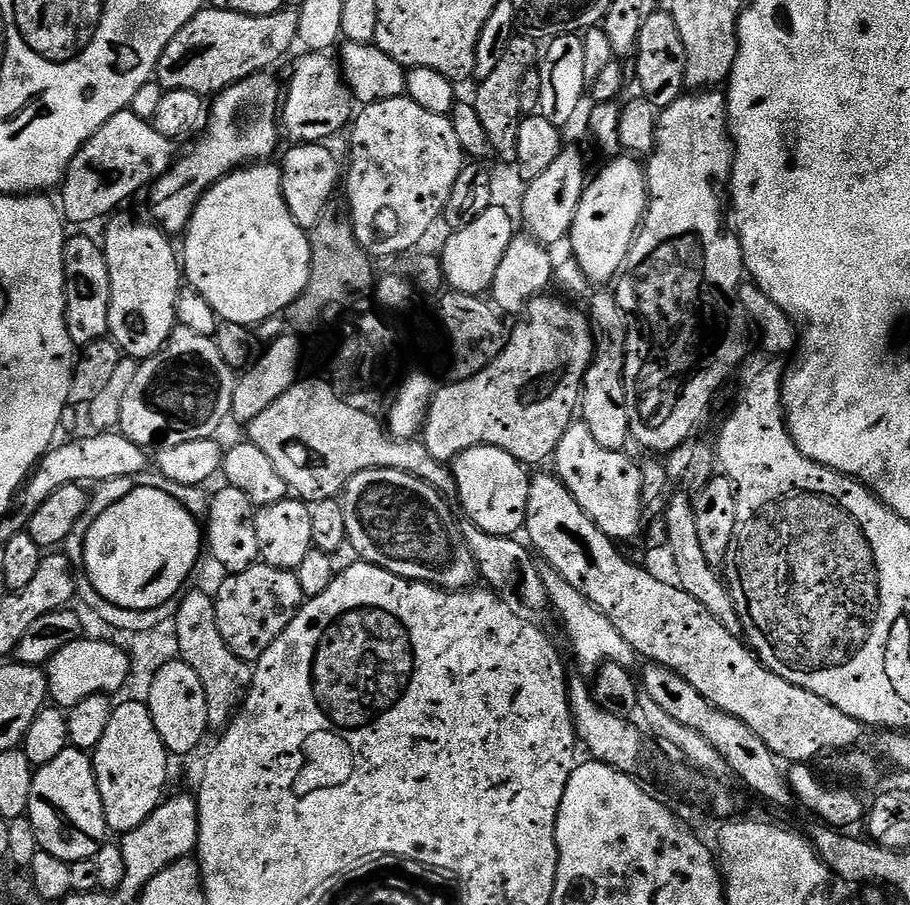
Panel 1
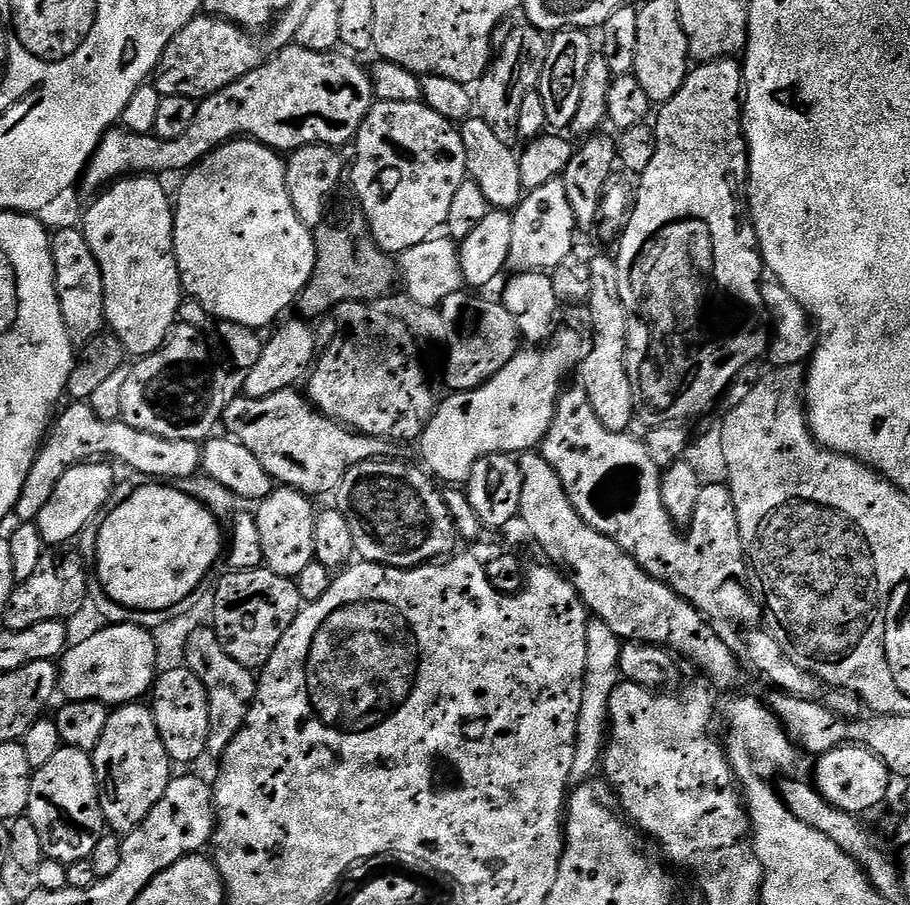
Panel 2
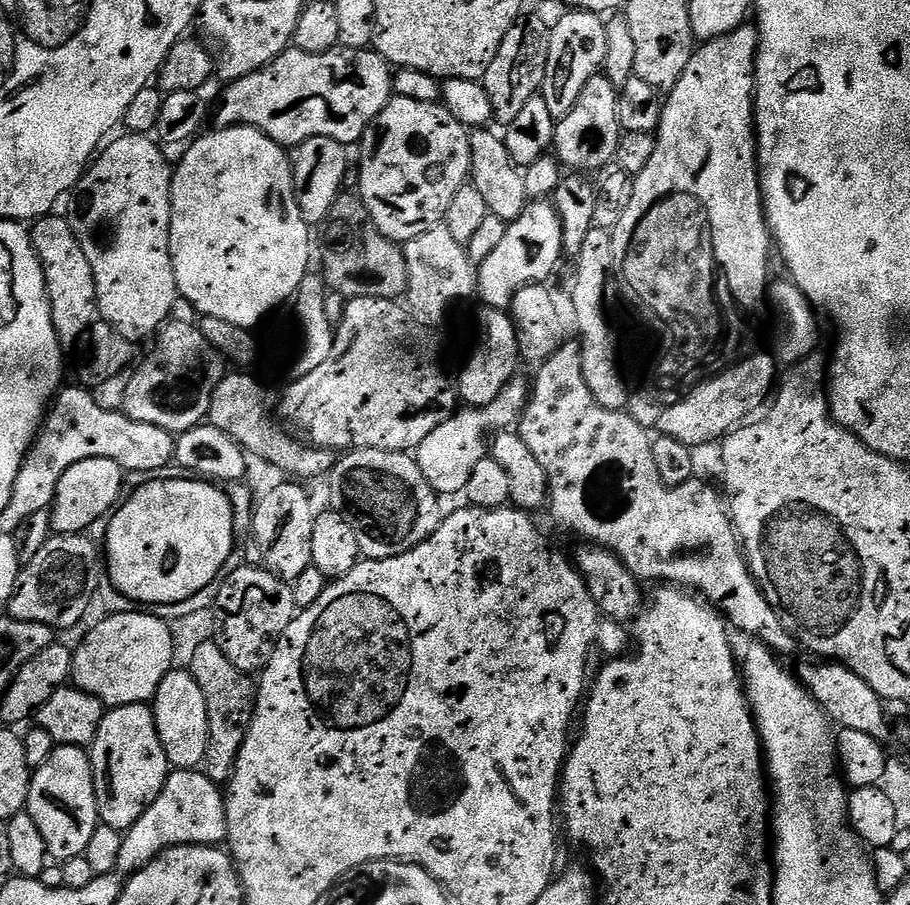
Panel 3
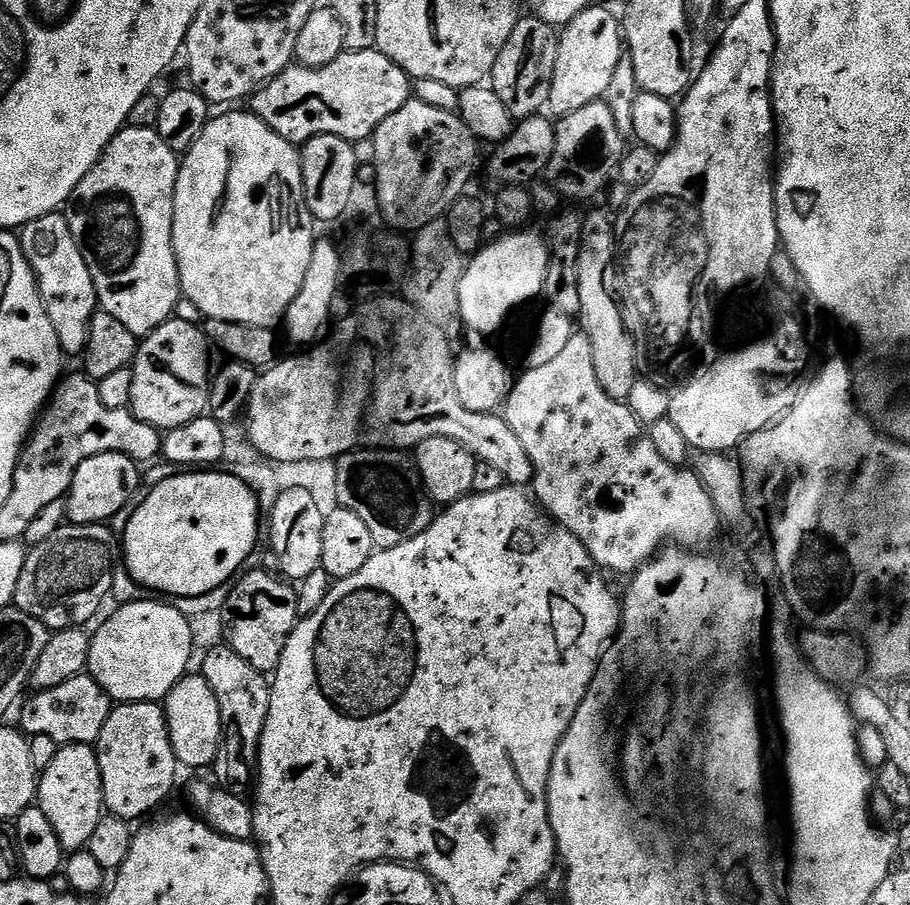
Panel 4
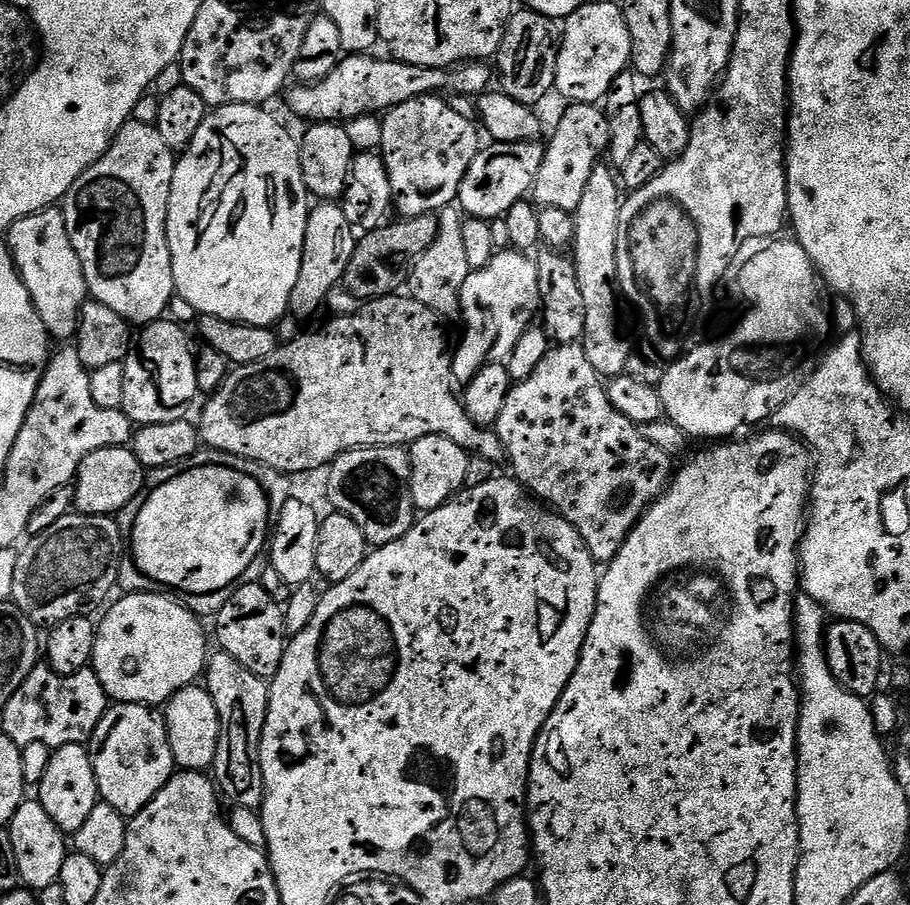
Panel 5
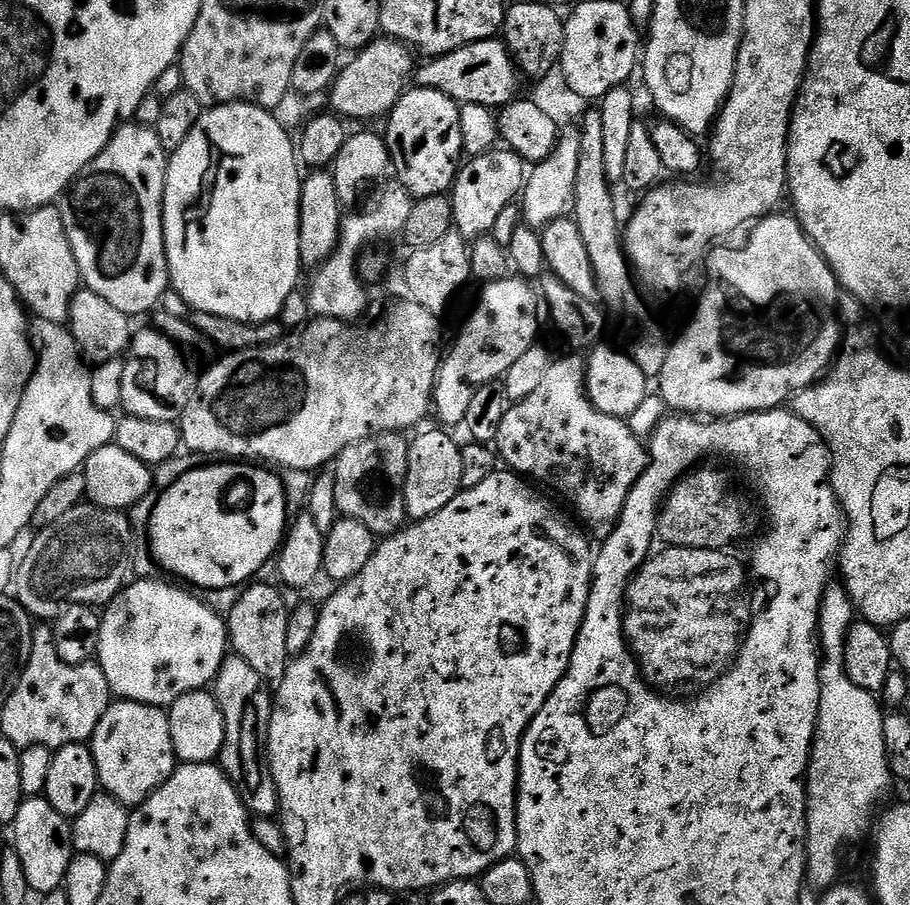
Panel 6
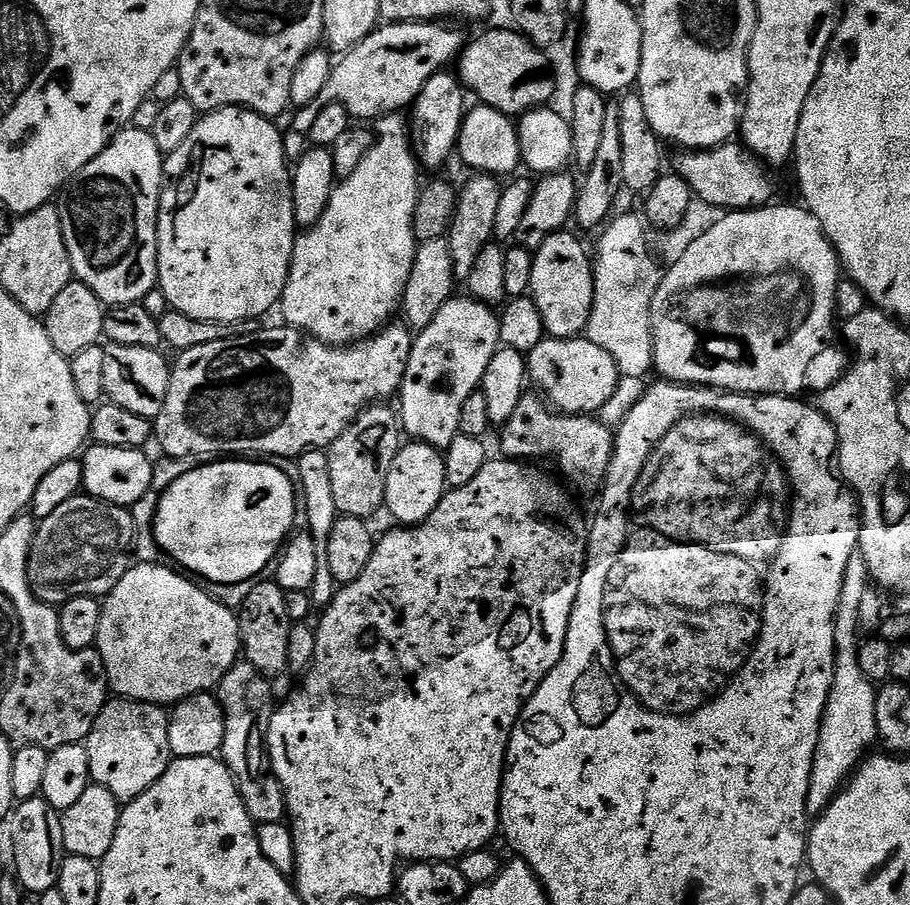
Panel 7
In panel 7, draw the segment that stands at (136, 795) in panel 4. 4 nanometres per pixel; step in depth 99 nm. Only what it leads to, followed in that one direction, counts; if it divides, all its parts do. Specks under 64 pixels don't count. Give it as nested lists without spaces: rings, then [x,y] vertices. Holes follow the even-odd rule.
[[[116,698],[105,704],[86,741],[92,780],[110,790],[110,794],[114,794],[114,798],[121,802],[138,798],[143,792],[150,790],[150,786],[154,786],[154,782],[162,778],[162,774],[174,759],[170,750],[168,717],[169,713],[161,705],[143,704],[141,700]]]

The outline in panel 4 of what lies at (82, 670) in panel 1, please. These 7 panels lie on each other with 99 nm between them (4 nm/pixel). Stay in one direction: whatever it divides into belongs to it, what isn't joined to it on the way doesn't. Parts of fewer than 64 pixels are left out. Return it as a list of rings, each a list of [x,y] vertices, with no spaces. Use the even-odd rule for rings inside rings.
[[[147,598],[132,604],[120,604],[117,612],[95,633],[91,633],[92,645],[88,651],[87,671],[93,680],[102,686],[107,696],[113,701],[142,704],[160,702],[170,694],[170,690],[182,677],[189,675],[188,663],[194,657],[191,643],[192,622],[177,607],[159,604],[159,599]]]

